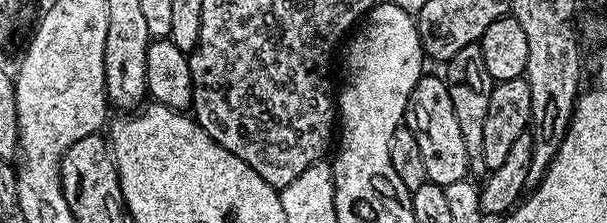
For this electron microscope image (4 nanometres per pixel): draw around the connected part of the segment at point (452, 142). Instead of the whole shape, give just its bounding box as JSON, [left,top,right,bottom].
[403,75,470,189]

